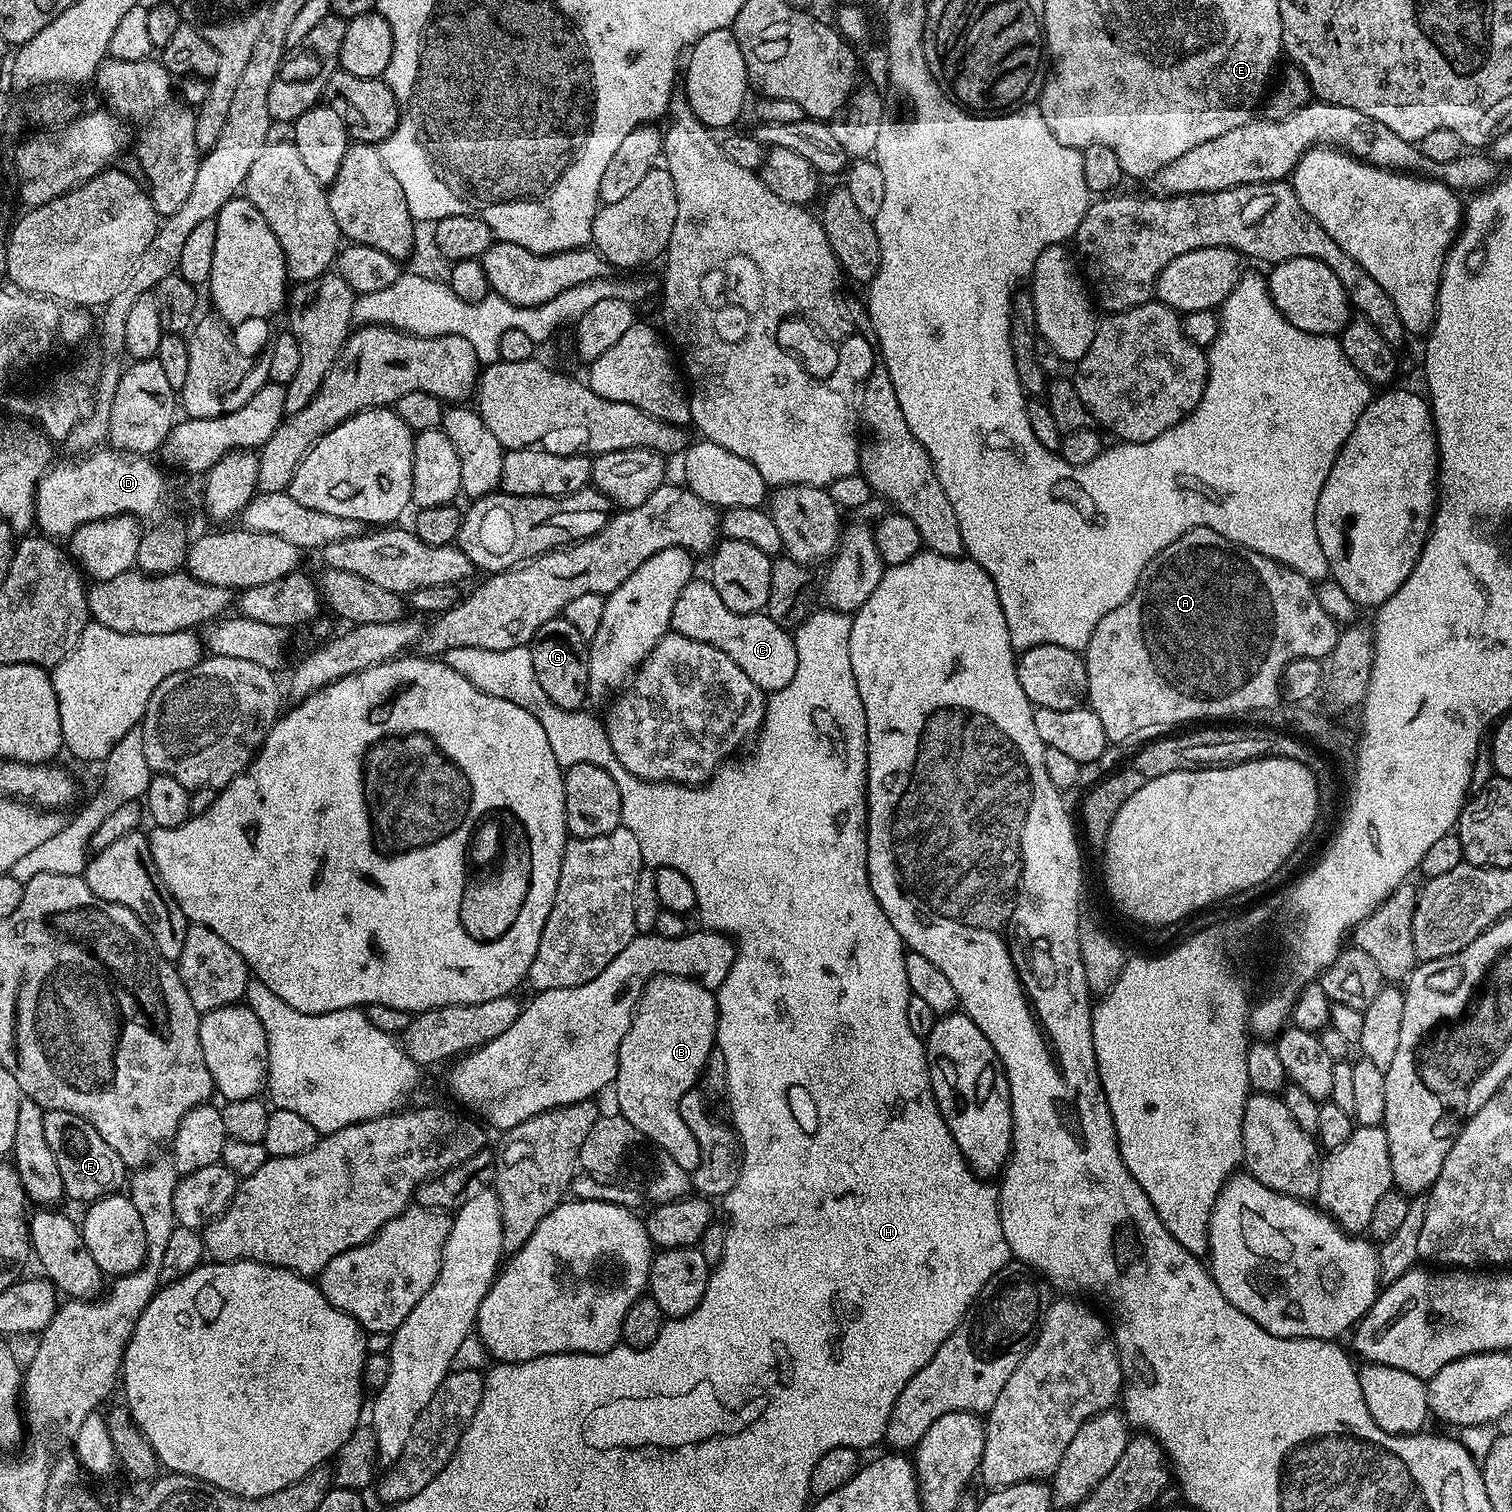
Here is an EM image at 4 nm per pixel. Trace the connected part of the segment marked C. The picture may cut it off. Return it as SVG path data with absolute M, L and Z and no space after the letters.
M692 579L684 587L682 594L678 594L678 602L674 602L671 631L722 650L722 654L738 662L738 667L746 673L746 678L750 678L750 682L754 682L754 686L758 686L765 694L782 690L782 686L790 686L790 678L794 678L794 669L798 666L796 642L789 629L778 626L778 622L771 620L764 612L751 612L743 616L730 610L730 606L726 606L726 602L718 598L718 590L714 590L714 586L707 579Z

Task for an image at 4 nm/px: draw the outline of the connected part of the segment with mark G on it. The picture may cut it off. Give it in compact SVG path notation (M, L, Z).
M557 618L538 626L530 645L534 658L536 684L546 690L546 698L562 710L579 712L589 703L588 698L588 644L570 622Z

